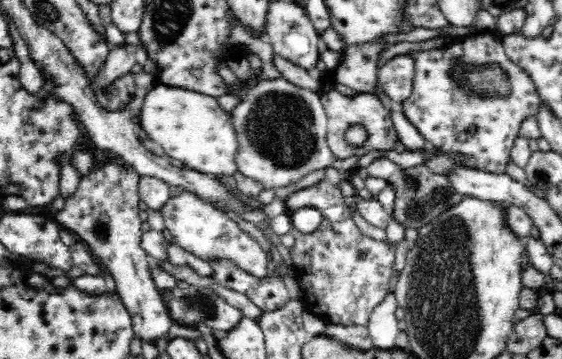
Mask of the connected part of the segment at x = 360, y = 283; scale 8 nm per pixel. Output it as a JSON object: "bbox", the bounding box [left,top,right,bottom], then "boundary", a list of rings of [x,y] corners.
{"bbox":[286,181,394,327],"boundary":[[[322,181],[291,194],[286,212],[291,215],[300,208],[314,208],[323,217],[318,230],[311,234],[290,232],[294,236],[291,257],[298,269],[298,285],[305,292],[303,308],[334,325],[367,327],[374,308],[390,293],[394,248],[358,229],[345,197],[330,182]]]}

